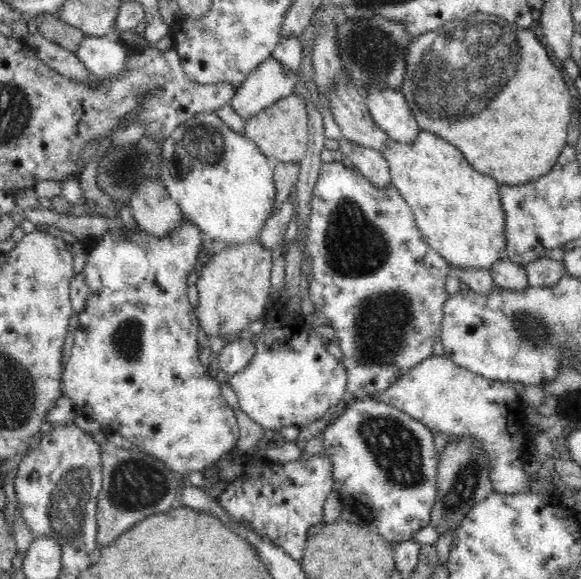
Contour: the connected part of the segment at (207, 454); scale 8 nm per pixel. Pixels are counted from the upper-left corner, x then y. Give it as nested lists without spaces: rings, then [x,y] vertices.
[[[186,218],[179,228],[176,228],[165,238],[152,237],[146,231],[142,231],[140,227],[138,227],[138,230],[138,233],[132,235],[124,235],[122,231],[114,231],[87,247],[83,274],[90,294],[87,296],[82,312],[79,312],[78,328],[76,328],[74,334],[74,347],[71,349],[71,356],[63,369],[61,392],[64,396],[71,398],[75,412],[78,415],[83,415],[98,422],[103,432],[108,436],[116,432],[122,434],[124,438],[128,438],[132,442],[133,448],[153,455],[154,458],[167,464],[172,471],[184,475],[194,471],[202,472],[207,466],[217,461],[222,453],[232,450],[236,446],[239,437],[234,410],[222,396],[220,383],[208,374],[208,368],[203,367],[198,359],[200,354],[197,338],[199,322],[195,308],[188,301],[188,295],[186,294],[186,288],[190,285],[187,282],[188,272],[194,272],[194,269],[197,268],[196,258],[198,258],[198,253],[203,248],[202,231],[196,227],[196,224],[190,223]]]

